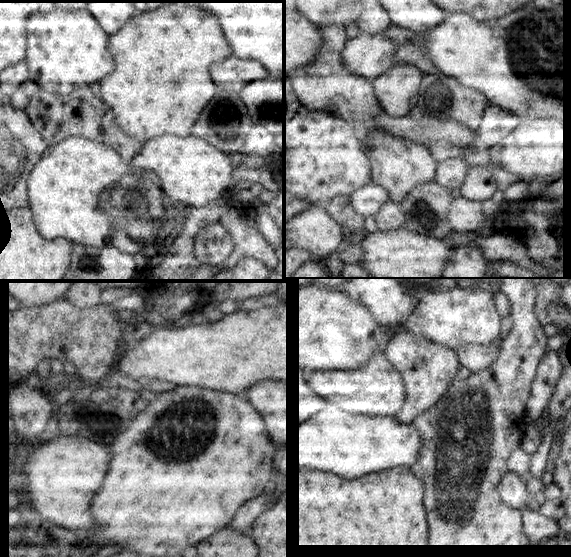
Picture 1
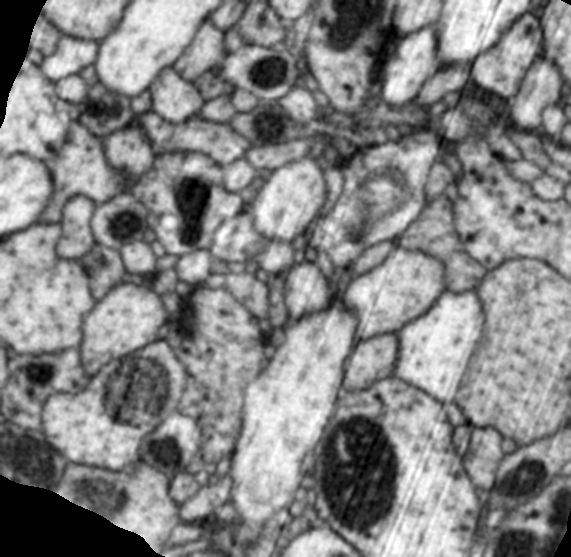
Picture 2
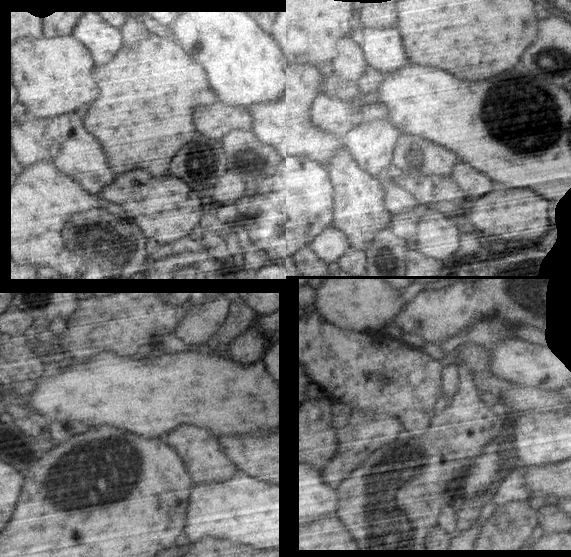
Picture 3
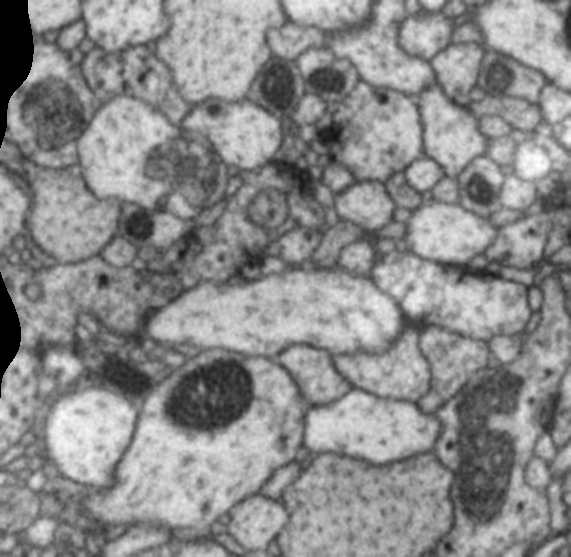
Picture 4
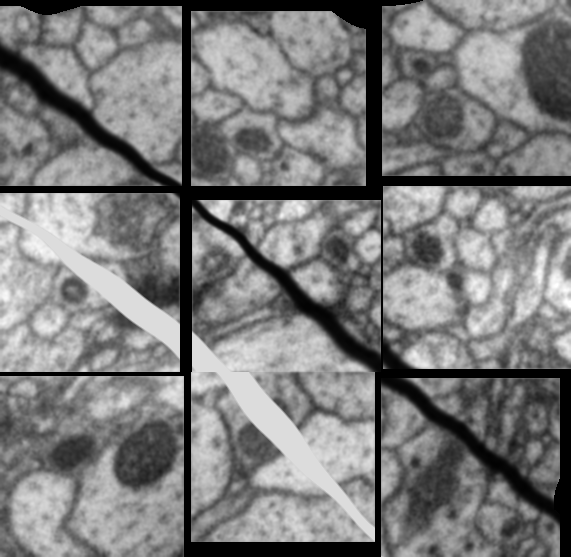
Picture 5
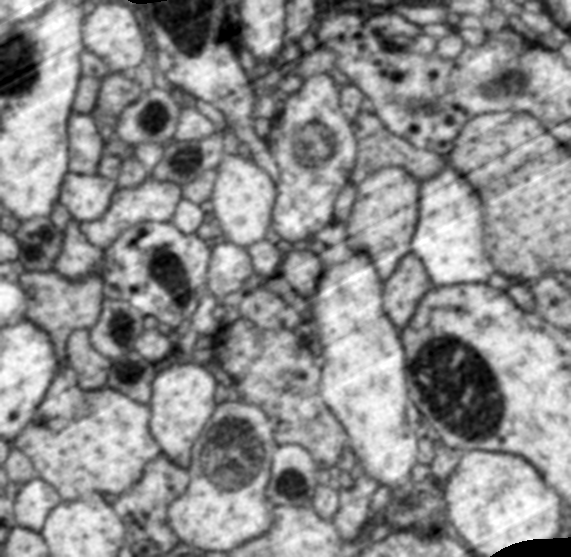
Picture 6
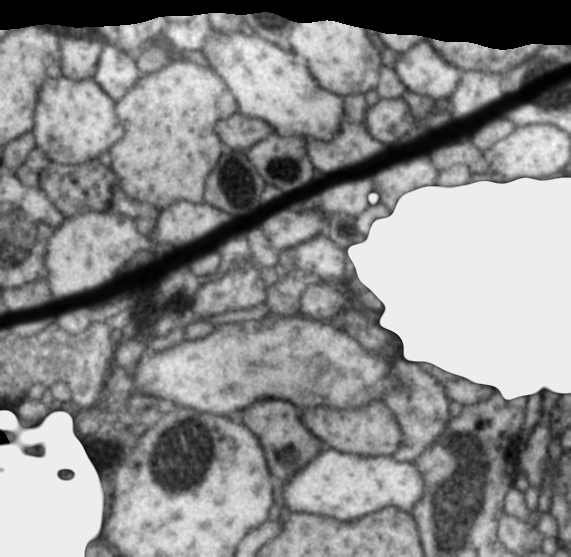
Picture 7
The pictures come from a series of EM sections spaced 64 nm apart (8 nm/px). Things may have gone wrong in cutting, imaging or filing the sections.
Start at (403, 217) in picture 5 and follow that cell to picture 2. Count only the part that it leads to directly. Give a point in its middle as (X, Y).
(224, 145)

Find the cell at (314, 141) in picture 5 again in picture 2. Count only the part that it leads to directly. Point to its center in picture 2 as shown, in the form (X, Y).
(80, 168)

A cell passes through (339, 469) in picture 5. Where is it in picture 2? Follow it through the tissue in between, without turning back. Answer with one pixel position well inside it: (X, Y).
(434, 352)

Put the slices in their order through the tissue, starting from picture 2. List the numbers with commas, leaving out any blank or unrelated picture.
2, 6, 3, 4, 1, 7, 5

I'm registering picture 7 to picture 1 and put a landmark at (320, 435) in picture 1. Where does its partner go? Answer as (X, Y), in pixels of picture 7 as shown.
(314, 478)

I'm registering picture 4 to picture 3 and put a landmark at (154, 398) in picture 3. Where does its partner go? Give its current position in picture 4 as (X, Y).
(260, 318)

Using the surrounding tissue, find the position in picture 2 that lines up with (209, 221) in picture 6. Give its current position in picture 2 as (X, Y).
(258, 186)

